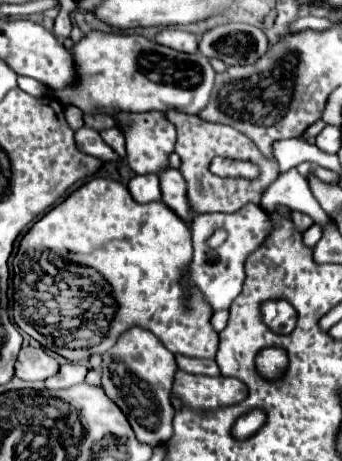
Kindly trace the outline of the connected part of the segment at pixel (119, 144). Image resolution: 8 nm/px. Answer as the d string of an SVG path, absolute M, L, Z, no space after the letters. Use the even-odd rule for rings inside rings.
M115 126L115 128L109 128L109 130L103 130L101 132L101 138L119 154L119 156L125 156L125 136L123 132Z

